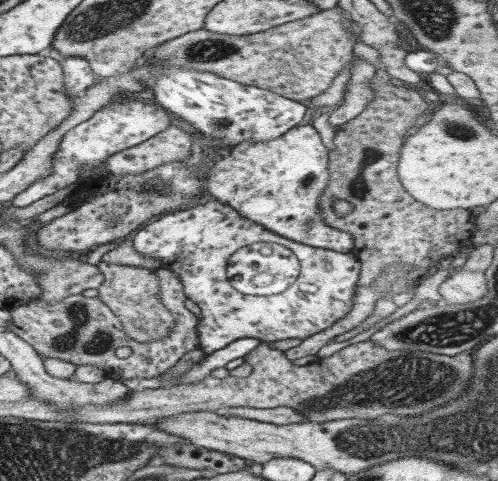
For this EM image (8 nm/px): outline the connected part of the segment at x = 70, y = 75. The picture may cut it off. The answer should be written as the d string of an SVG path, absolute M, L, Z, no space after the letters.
M67 56L60 62L63 74L63 91L74 98L95 83L96 76L91 71L88 61L82 57Z

